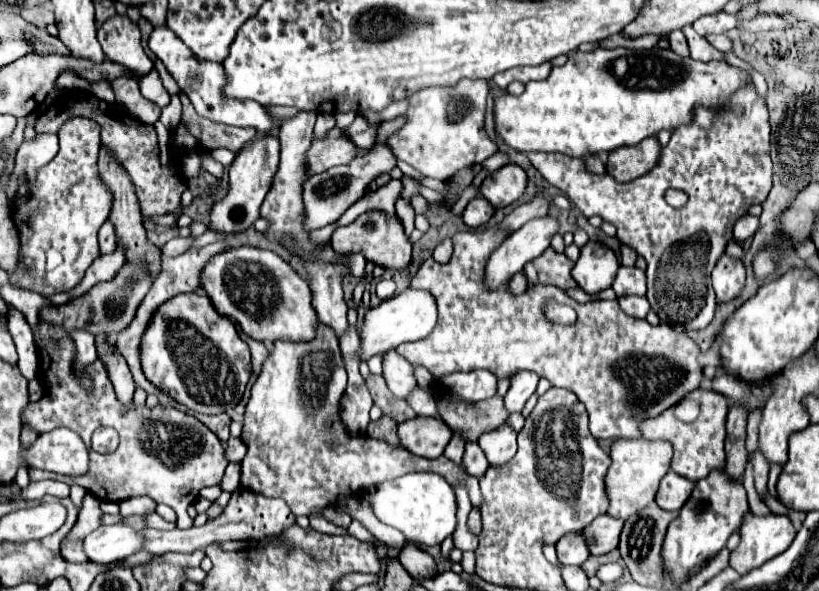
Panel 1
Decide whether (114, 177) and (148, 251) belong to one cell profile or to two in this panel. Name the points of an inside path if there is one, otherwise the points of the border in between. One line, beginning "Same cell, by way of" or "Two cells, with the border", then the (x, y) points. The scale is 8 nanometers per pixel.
Same cell, by way of (129, 226)

